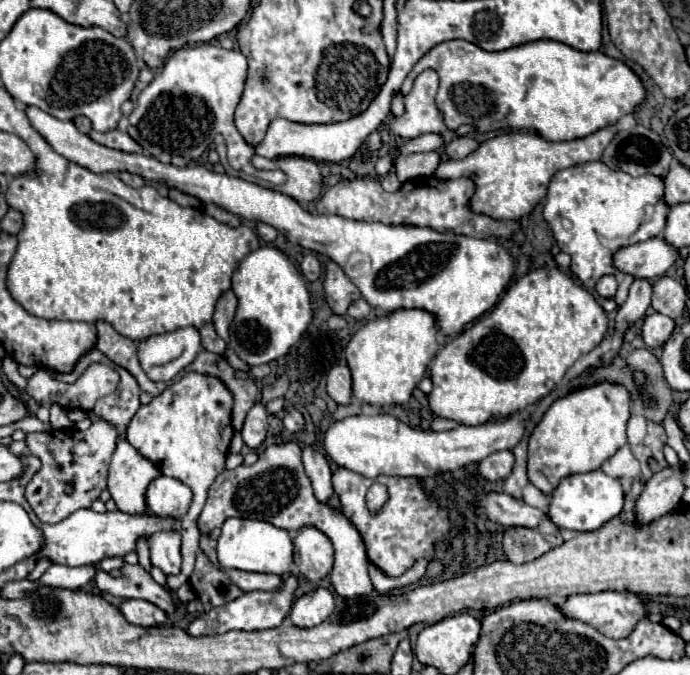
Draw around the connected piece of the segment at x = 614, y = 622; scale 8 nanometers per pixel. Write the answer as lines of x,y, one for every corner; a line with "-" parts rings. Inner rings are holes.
597,592
597,594
577,594
565,598
557,604
559,610
571,620
581,620
609,638
625,638
631,634
635,624
645,618
645,602
631,592

